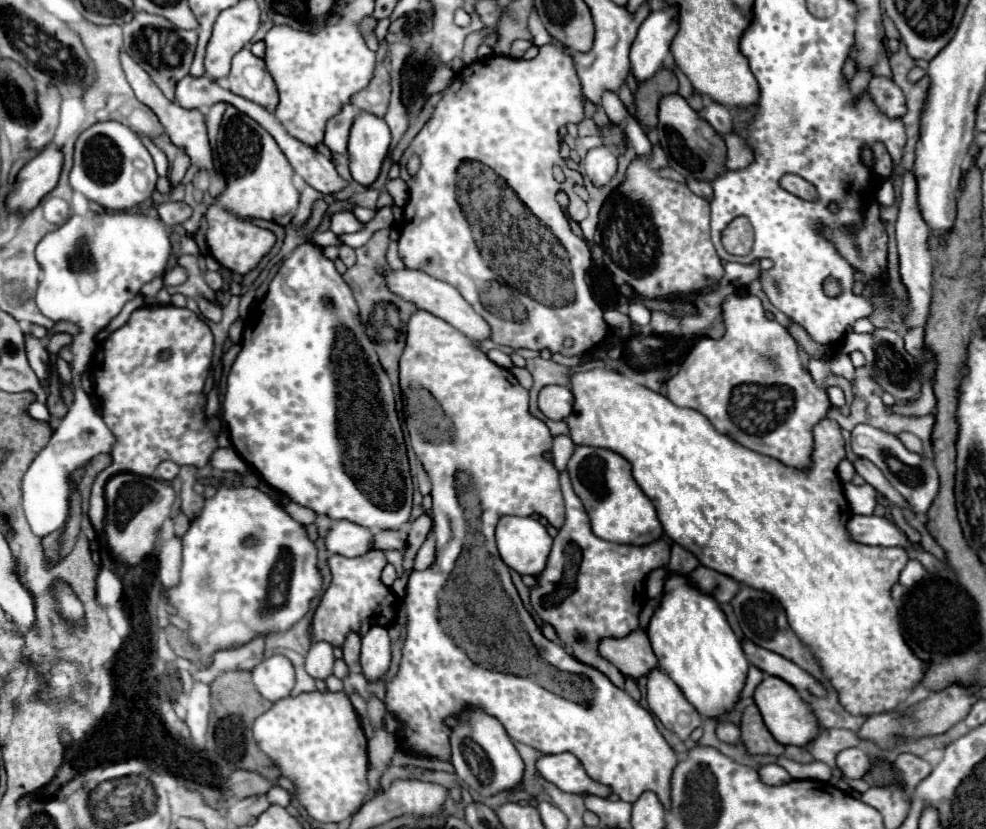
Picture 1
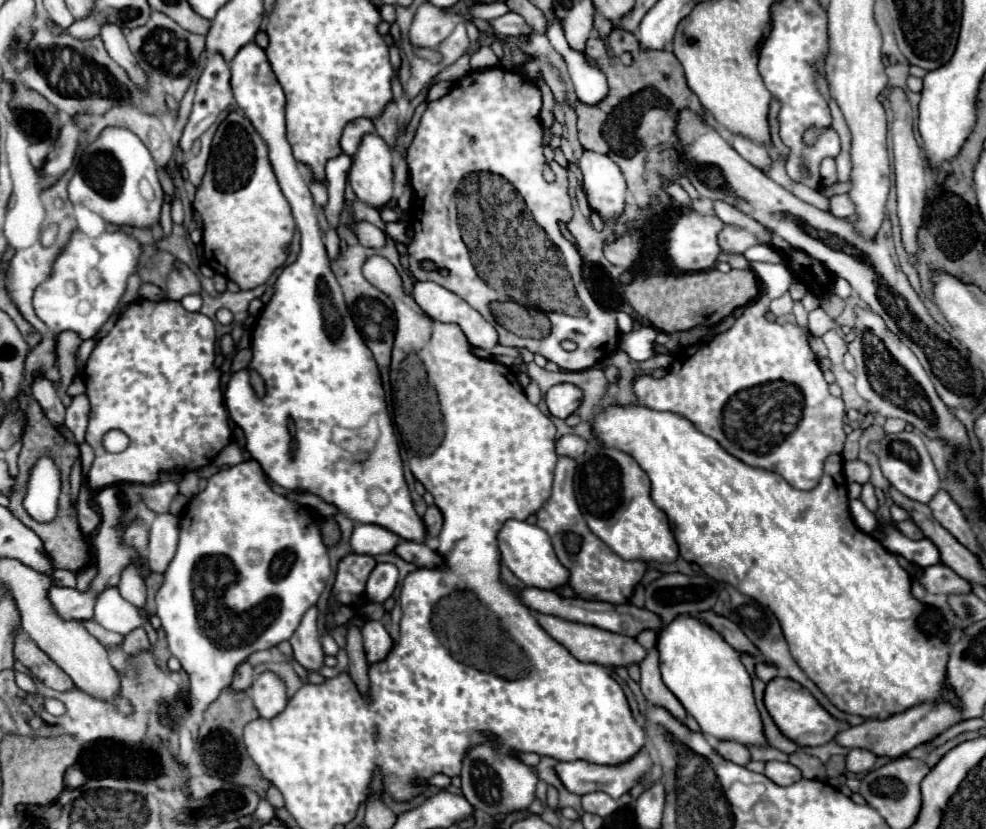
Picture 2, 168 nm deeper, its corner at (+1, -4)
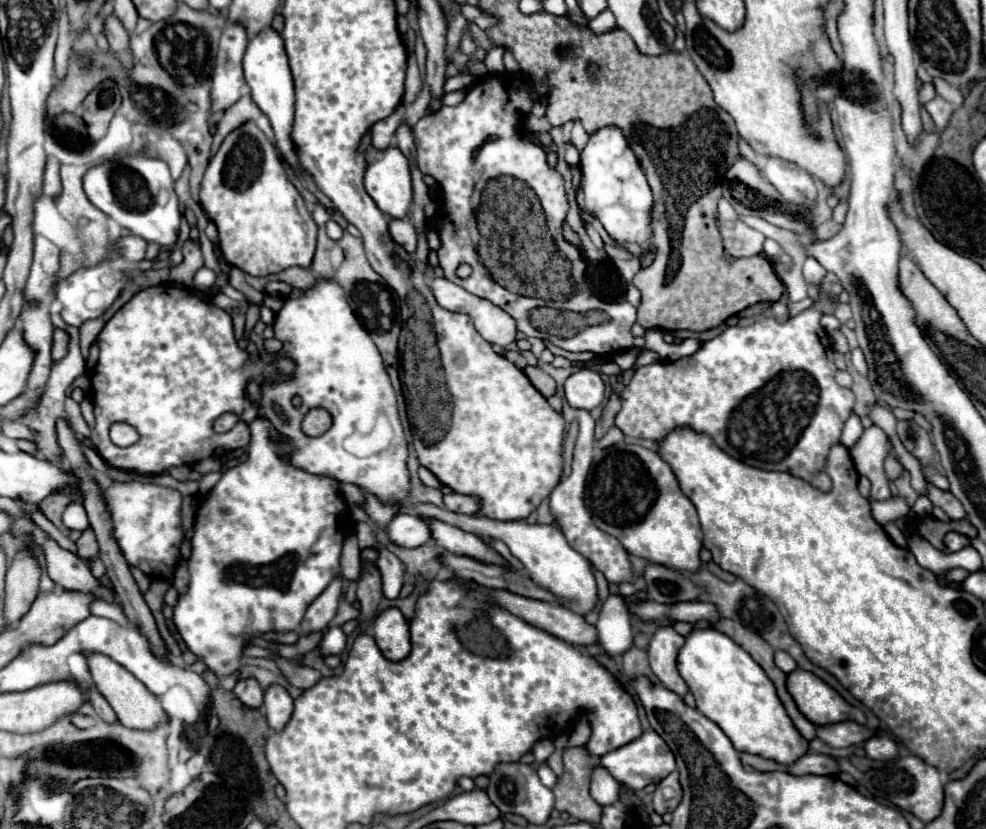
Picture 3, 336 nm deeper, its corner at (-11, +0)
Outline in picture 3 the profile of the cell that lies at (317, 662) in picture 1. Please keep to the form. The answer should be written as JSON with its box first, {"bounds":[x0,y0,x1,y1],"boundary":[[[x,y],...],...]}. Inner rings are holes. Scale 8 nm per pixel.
{"bounds":[301,578,341,636],"boundary":[[[335,578],[319,598],[313,600],[313,604],[307,608],[307,614],[301,622],[301,634],[309,636],[313,632],[325,632],[329,622],[335,618],[337,614],[337,606],[339,606],[339,598],[341,598],[341,578]]]}

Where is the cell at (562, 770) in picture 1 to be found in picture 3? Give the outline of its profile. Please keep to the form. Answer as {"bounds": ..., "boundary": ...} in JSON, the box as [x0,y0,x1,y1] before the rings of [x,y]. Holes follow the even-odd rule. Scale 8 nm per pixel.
{"bounds":[599,730,675,792],"boundary":[[[647,730],[641,738],[601,756],[599,766],[603,766],[619,784],[637,792],[649,784],[661,782],[667,774],[671,774],[675,770],[675,760],[673,760],[673,752],[669,752],[669,746],[661,740],[661,736],[657,736],[657,732],[653,730]]]}

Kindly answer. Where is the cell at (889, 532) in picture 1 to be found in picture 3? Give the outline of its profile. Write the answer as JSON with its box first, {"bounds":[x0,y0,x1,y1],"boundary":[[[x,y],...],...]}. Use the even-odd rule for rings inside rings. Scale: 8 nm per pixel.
{"bounds":[945,532,969,554],"boundary":[[[947,532],[947,536],[945,536],[945,550],[947,550],[949,554],[965,548],[967,544],[969,544],[967,536],[963,536],[963,534],[959,534],[959,532]]]}

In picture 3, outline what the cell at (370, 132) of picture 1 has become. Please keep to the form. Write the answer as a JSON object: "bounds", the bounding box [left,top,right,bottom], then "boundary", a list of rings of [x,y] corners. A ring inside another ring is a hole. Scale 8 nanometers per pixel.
{"bounds":[365,146,411,218],"boundary":[[[395,146],[383,150],[381,158],[365,170],[365,190],[375,204],[391,218],[405,218],[411,206],[409,162]]]}

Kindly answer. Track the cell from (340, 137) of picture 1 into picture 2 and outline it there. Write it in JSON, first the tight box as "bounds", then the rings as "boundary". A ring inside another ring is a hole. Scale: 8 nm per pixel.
{"bounds":[341,118,373,156],"boundary":[[[357,118],[353,122],[349,122],[343,130],[341,136],[341,148],[345,154],[353,156],[357,152],[357,144],[361,144],[361,136],[373,132],[373,122],[367,118]]]}

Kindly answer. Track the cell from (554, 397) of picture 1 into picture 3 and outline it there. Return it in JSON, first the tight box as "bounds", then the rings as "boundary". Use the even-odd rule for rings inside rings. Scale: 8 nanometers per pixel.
{"bounds":[565,368,605,410],"boundary":[[[581,368],[565,382],[565,398],[571,408],[593,410],[605,398],[605,384],[595,370]]]}

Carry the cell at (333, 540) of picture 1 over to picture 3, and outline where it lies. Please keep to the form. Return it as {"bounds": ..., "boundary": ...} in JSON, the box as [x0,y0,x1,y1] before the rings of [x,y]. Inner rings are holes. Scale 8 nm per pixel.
{"bounds":[385,512,431,548],"boundary":[[[399,512],[385,528],[385,536],[389,542],[403,546],[403,548],[417,548],[431,540],[429,526],[421,516]]]}

